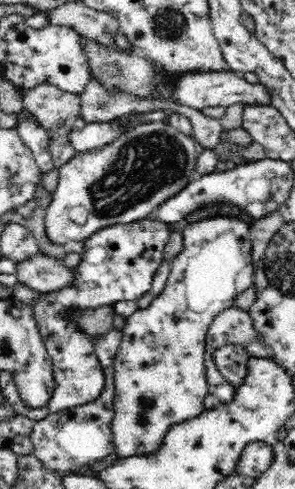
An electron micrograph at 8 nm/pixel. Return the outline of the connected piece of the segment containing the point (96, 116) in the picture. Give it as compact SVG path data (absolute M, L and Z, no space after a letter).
M93 77L78 96L82 102L80 117L87 124L108 122L130 112L154 112L162 106L152 99L140 99L125 92L110 92Z

